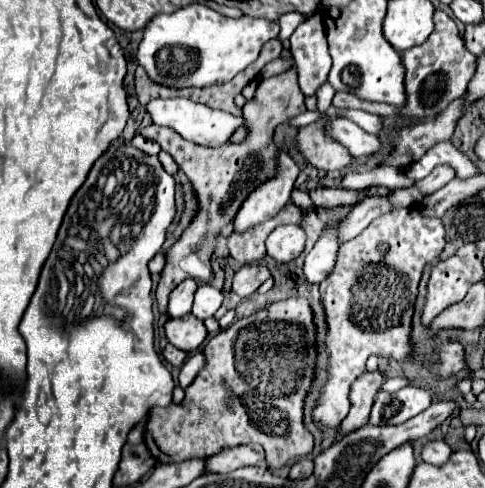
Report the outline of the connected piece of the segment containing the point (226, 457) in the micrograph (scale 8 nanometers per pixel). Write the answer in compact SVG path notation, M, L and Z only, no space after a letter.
M238 446L210 456L206 462L206 472L230 472L244 466L264 464L264 460L266 460L264 452L256 452L250 446Z

